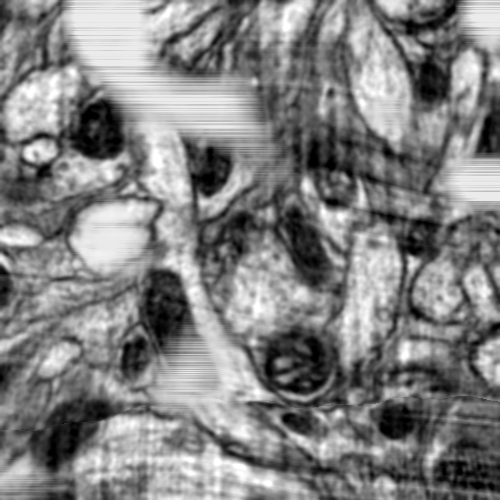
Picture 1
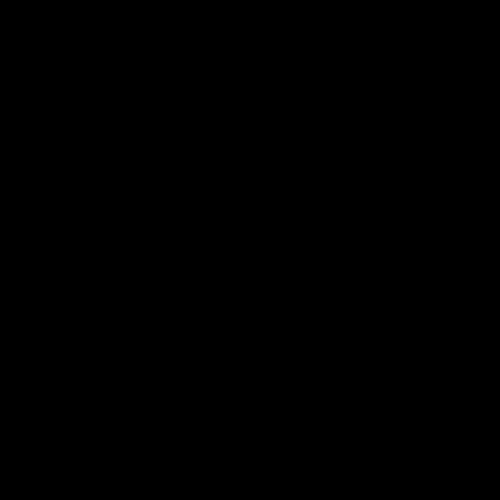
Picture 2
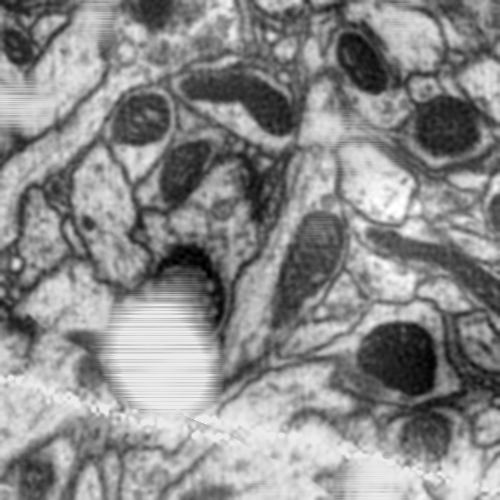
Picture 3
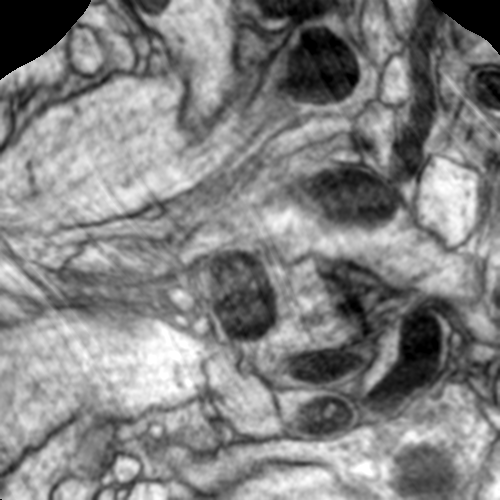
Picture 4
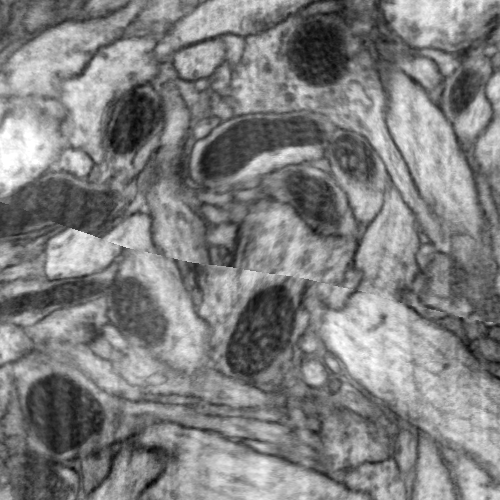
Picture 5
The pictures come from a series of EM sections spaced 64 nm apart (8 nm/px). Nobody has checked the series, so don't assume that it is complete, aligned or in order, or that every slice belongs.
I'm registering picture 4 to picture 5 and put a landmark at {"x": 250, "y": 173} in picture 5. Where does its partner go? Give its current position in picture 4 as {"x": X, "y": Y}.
{"x": 390, "y": 342}

